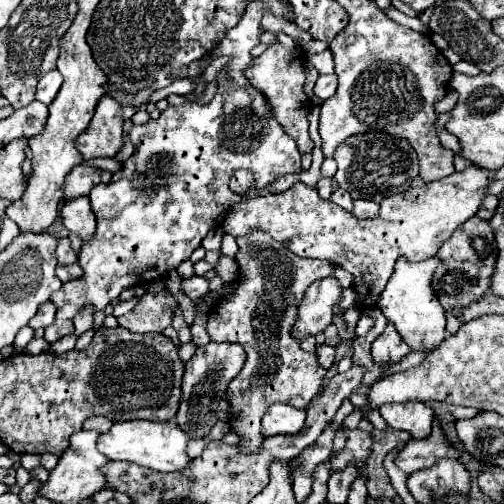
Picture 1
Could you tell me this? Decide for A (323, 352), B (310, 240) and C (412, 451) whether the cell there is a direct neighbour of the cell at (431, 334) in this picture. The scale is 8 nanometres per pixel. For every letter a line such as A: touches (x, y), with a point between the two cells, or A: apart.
A: apart
B: touches (393, 271)
C: apart

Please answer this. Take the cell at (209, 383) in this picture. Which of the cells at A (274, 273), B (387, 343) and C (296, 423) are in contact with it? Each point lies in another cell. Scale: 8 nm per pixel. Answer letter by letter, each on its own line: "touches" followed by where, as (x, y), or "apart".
A: touches (243, 363)
B: apart
C: apart

